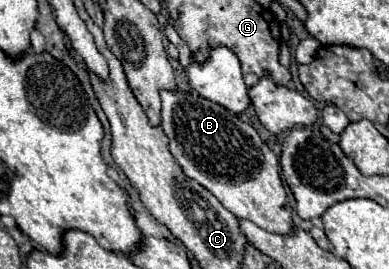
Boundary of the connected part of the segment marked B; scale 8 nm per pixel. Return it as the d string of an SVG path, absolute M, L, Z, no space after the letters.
M162 90L162 128L168 136L168 148L176 162L182 166L184 174L202 184L208 192L212 192L236 218L246 218L258 224L260 228L276 234L292 232L292 210L286 200L286 192L280 180L280 166L276 154L264 144L258 132L242 122L236 114L228 112L220 104L198 96L196 92L184 90Z

